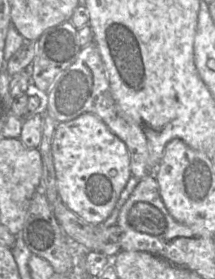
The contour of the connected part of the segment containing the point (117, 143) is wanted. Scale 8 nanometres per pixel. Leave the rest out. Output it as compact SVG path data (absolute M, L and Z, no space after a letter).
M83 113L56 125L51 150L57 191L63 204L83 220L102 225L132 176L125 143L98 116Z

